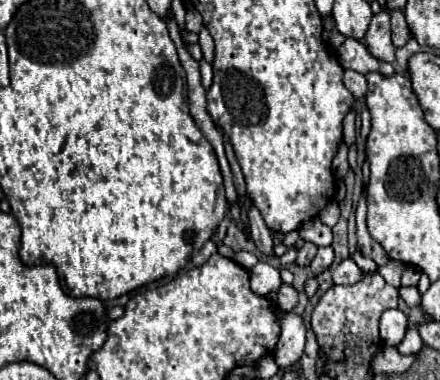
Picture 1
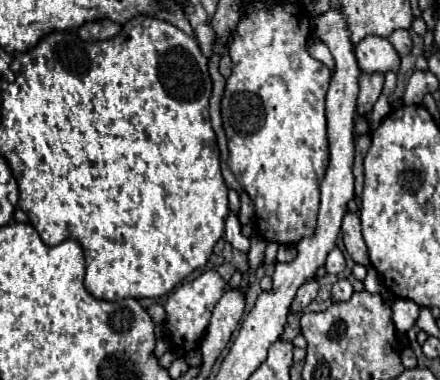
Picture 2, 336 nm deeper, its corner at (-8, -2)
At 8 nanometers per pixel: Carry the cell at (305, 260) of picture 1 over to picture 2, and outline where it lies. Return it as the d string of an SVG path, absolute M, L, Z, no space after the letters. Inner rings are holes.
M314 276L312 280L304 282L304 284L300 286L300 290L298 290L294 302L292 302L292 312L300 312L300 310L304 310L304 308L316 298L318 288L320 288L320 286L318 286L318 278L316 278L316 276Z

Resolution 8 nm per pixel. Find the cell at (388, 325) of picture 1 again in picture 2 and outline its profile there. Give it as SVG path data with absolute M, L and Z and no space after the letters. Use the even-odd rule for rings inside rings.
M396 298L394 304L392 304L392 322L396 326L396 330L400 334L406 334L414 324L416 324L416 318L418 318L418 312L420 312L420 306L412 300L406 300L406 298Z

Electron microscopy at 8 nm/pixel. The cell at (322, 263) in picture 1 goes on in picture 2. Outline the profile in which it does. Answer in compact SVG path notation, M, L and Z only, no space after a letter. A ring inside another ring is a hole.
M334 248L334 250L328 254L328 258L326 258L326 264L324 264L326 272L328 272L328 274L340 274L340 272L344 270L344 266L346 266L346 262L344 262L342 250L340 250L340 248Z

